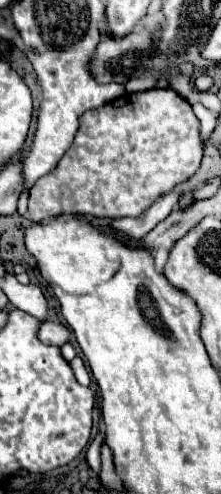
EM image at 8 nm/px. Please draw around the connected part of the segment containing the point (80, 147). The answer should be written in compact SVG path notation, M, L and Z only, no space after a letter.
M149 89L141 93L125 93L119 99L83 113L79 117L79 131L71 149L63 155L57 169L29 193L27 217L33 223L41 223L57 215L91 215L97 219L115 217L139 217L153 205L159 197L175 189L179 183L187 181L197 173L203 157L199 119L195 117L187 99L183 99L173 89Z

